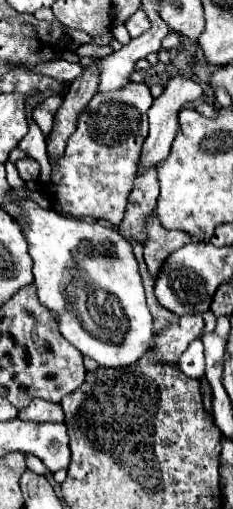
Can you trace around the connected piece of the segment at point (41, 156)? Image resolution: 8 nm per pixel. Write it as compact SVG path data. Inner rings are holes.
M28 117L28 125L29 131L24 138L29 138L29 145L27 142L20 142L19 148L26 151L29 148L29 155L37 160L41 167L40 180L46 183L52 170L46 150L46 138L32 117Z

